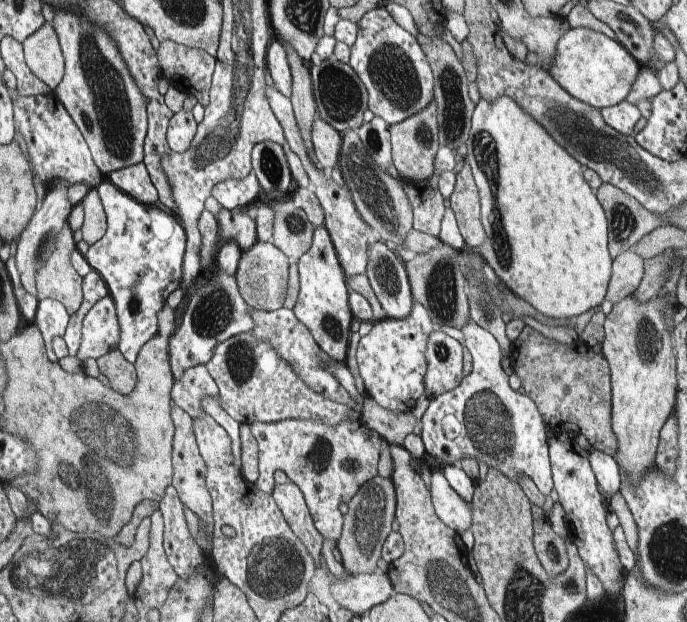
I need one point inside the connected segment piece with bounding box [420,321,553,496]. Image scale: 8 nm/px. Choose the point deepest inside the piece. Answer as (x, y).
(484, 419)

